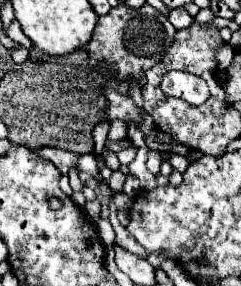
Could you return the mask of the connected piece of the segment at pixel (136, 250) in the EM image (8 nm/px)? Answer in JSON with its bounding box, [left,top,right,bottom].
[109,190,148,258]

